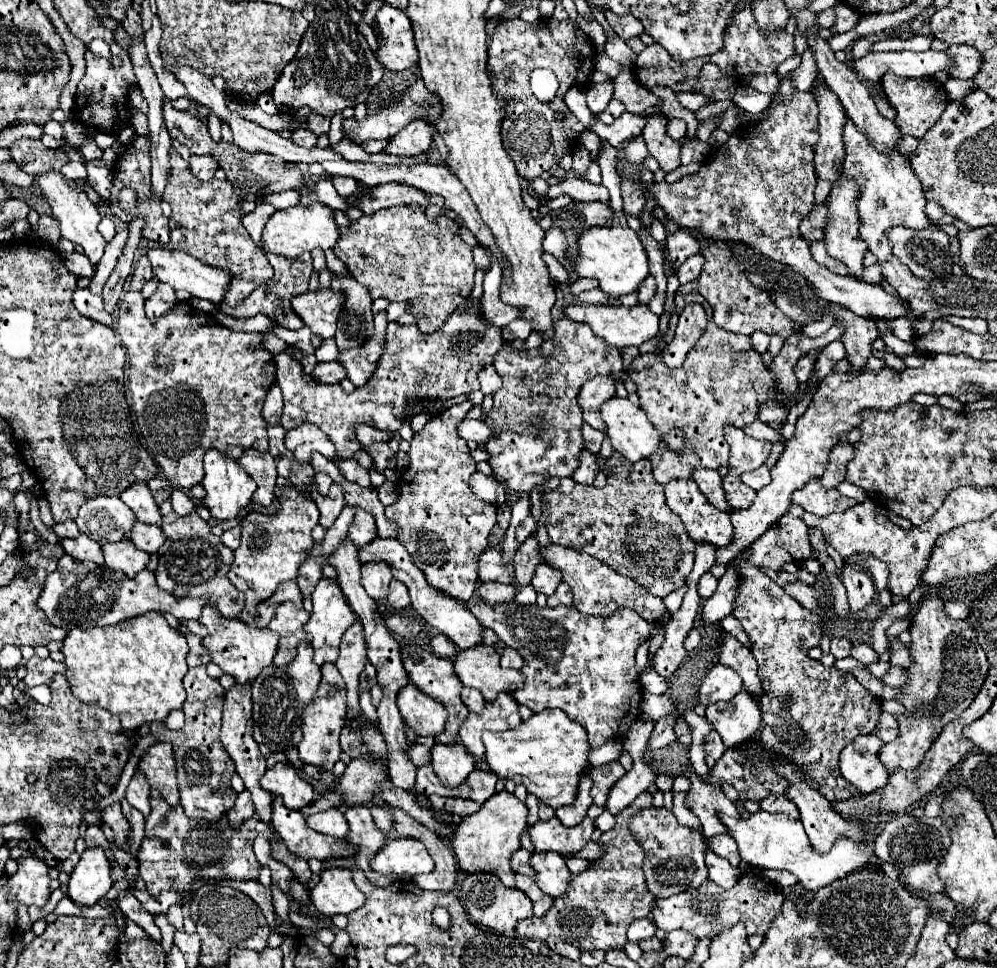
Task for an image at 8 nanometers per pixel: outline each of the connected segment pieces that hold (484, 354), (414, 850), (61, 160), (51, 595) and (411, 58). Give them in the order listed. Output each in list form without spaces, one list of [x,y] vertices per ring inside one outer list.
[[[479,299],[473,301],[473,303],[463,301],[463,305],[459,305],[459,309],[455,309],[449,315],[445,325],[437,333],[429,333],[429,335],[421,333],[421,329],[417,329],[415,323],[411,323],[411,325],[401,325],[397,321],[389,323],[385,353],[383,353],[381,361],[377,363],[377,369],[375,369],[373,377],[369,379],[369,383],[365,387],[355,389],[349,395],[341,389],[341,385],[317,383],[311,375],[303,373],[301,363],[295,361],[293,357],[289,357],[285,353],[275,355],[277,385],[281,387],[283,399],[285,399],[285,407],[283,407],[283,415],[281,415],[283,429],[291,429],[291,427],[299,425],[301,421],[315,423],[317,427],[321,427],[325,431],[329,441],[335,445],[337,457],[353,457],[353,453],[355,453],[355,433],[351,431],[353,423],[367,423],[369,419],[373,419],[377,429],[381,429],[381,431],[397,431],[401,427],[401,417],[405,413],[405,407],[411,403],[411,399],[415,399],[415,397],[451,399],[451,397],[457,397],[457,395],[463,395],[463,393],[477,391],[479,389],[477,373],[483,367],[491,365],[495,355],[505,345],[501,329],[497,329],[497,325],[489,325],[489,321],[485,321],[485,317],[481,317],[481,313],[477,313],[477,303],[481,303],[481,301]]]
[[[411,837],[389,839],[387,845],[371,861],[371,869],[377,873],[395,875],[421,875],[433,871],[433,859],[429,857],[421,841],[411,841]]]
[[[19,139],[9,147],[13,161],[29,175],[41,175],[49,169],[59,169],[67,163],[67,155],[59,149],[43,147],[41,139]]]
[[[63,555],[57,563],[57,569],[45,579],[43,591],[37,599],[37,609],[45,613],[45,619],[67,631],[71,629],[93,629],[105,625],[117,625],[121,621],[139,617],[149,611],[171,613],[177,619],[197,619],[205,599],[177,599],[167,591],[161,591],[155,583],[155,575],[149,569],[137,573],[137,577],[127,579],[121,571],[111,571],[105,565],[95,565],[91,561],[77,561],[69,555]]]
[[[383,5],[375,19],[381,37],[385,37],[381,47],[377,49],[377,57],[383,67],[389,71],[407,71],[417,65],[413,27],[405,11]]]

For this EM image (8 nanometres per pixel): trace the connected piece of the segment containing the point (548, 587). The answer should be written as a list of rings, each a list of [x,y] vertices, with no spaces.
[[[543,563],[537,565],[533,581],[531,581],[531,585],[535,587],[537,593],[553,595],[559,583],[561,583],[561,573],[557,573],[557,569],[553,569],[549,565],[543,565]]]

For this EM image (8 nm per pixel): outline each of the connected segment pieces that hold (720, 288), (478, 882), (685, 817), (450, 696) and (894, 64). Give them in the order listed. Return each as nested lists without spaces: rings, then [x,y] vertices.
[[[709,245],[703,251],[705,257],[705,267],[699,275],[699,293],[705,297],[705,301],[711,305],[713,309],[713,321],[727,331],[733,333],[743,333],[743,335],[753,335],[755,331],[763,331],[763,333],[777,333],[783,339],[787,339],[787,335],[791,331],[797,331],[799,325],[793,323],[789,317],[785,317],[769,299],[767,293],[763,293],[761,289],[753,287],[747,279],[747,275],[739,269],[739,265],[731,259],[731,253],[725,245]]]
[[[469,873],[463,881],[461,889],[461,899],[467,915],[471,917],[473,923],[485,925],[486,928],[494,932],[509,935],[515,931],[515,925],[521,919],[527,919],[533,915],[533,905],[525,893],[519,889],[507,889],[495,875],[491,873]]]
[[[679,793],[673,797],[673,815],[677,817],[677,821],[681,821],[685,827],[691,827],[691,829],[697,829],[703,837],[703,829],[701,829],[701,823],[697,821],[697,817],[685,807],[685,793]]]
[[[401,641],[401,657],[403,657],[403,665],[405,665],[407,673],[409,673],[411,683],[417,685],[421,691],[429,693],[431,697],[435,697],[437,701],[441,701],[445,705],[445,709],[449,711],[449,719],[447,719],[445,729],[433,737],[435,743],[443,743],[443,745],[457,743],[457,733],[459,733],[461,725],[465,723],[465,717],[469,715],[469,711],[465,709],[465,703],[461,701],[461,689],[463,689],[463,685],[457,679],[457,673],[453,669],[453,661],[451,659],[433,657],[433,653],[425,651],[415,641]]]
[[[883,51],[867,53],[861,59],[851,59],[849,63],[863,81],[879,83],[885,73],[897,77],[925,77],[935,75],[937,71],[947,71],[951,59],[943,51]]]

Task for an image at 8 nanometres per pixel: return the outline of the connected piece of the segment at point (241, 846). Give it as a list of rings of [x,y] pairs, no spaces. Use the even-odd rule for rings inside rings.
[[[163,799],[151,803],[151,815],[145,819],[145,839],[141,843],[141,853],[137,857],[139,871],[143,881],[147,883],[147,893],[157,897],[163,891],[185,893],[181,897],[181,905],[189,901],[189,885],[197,879],[237,879],[251,881],[259,877],[259,861],[253,853],[253,841],[257,835],[267,837],[271,843],[271,855],[287,855],[287,867],[293,871],[301,885],[307,885],[311,879],[311,871],[305,859],[289,853],[289,849],[275,839],[271,827],[259,819],[247,819],[237,829],[231,827],[227,813],[219,821],[195,821],[193,829],[191,821],[185,817],[183,807],[171,807]],[[193,833],[193,847],[189,847],[189,835]]]

